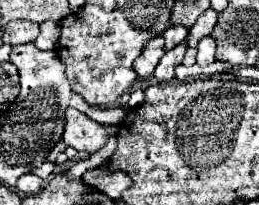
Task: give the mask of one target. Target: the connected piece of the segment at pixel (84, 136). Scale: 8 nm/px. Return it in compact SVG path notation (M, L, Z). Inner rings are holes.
M67 109L67 127L63 141L83 153L99 151L109 135L117 133L117 125L97 125L87 115L75 109Z

